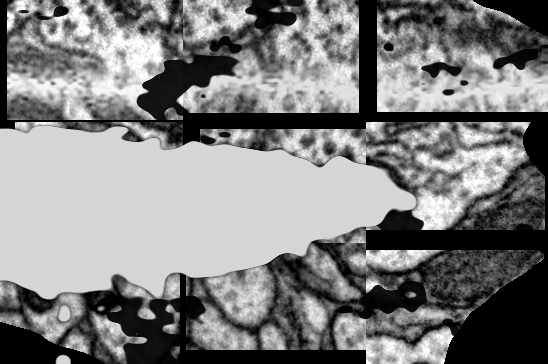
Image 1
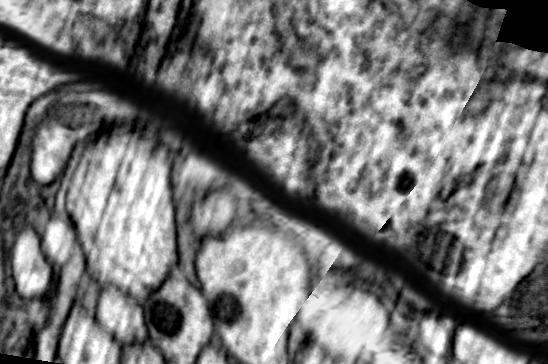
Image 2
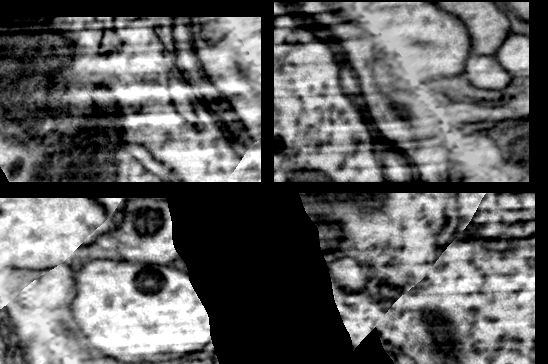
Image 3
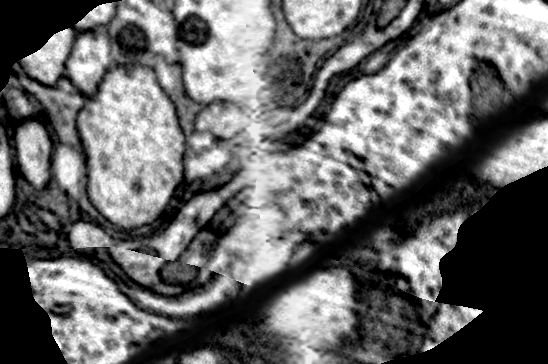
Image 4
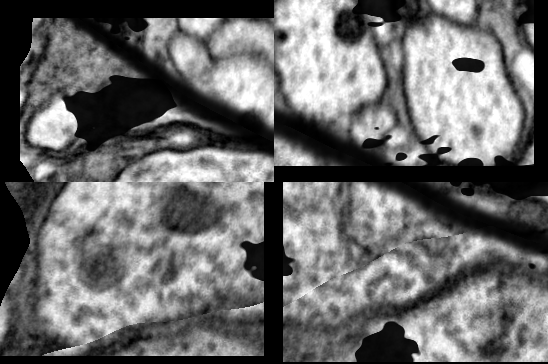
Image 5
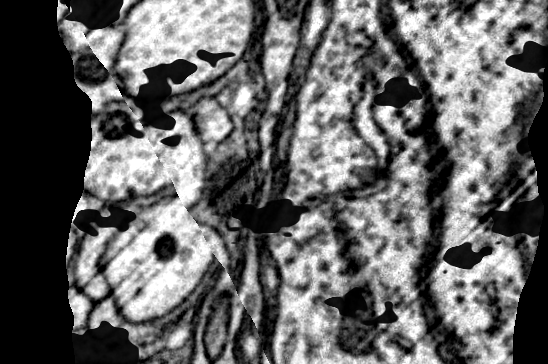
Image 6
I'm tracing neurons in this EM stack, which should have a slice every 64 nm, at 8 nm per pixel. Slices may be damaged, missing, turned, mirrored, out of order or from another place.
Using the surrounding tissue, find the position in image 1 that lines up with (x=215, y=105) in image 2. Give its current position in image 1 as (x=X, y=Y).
(x=185, y=18)

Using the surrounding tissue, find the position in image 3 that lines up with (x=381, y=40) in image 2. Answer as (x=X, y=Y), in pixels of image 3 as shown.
(x=424, y=332)

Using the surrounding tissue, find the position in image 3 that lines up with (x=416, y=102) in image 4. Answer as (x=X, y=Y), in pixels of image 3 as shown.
(x=309, y=112)

